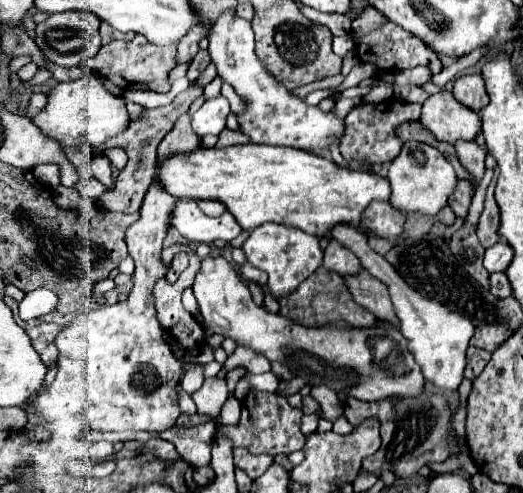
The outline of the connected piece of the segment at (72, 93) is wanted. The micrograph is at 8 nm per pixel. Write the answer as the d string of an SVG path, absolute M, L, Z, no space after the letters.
M87 74L79 80L59 82L51 90L47 106L43 108L41 114L33 118L33 122L41 128L43 134L55 138L57 142L65 146L81 148L83 142L91 142L99 146L99 144L105 144L109 138L121 134L123 130L127 130L129 116L127 116L123 98L111 94L97 76Z

